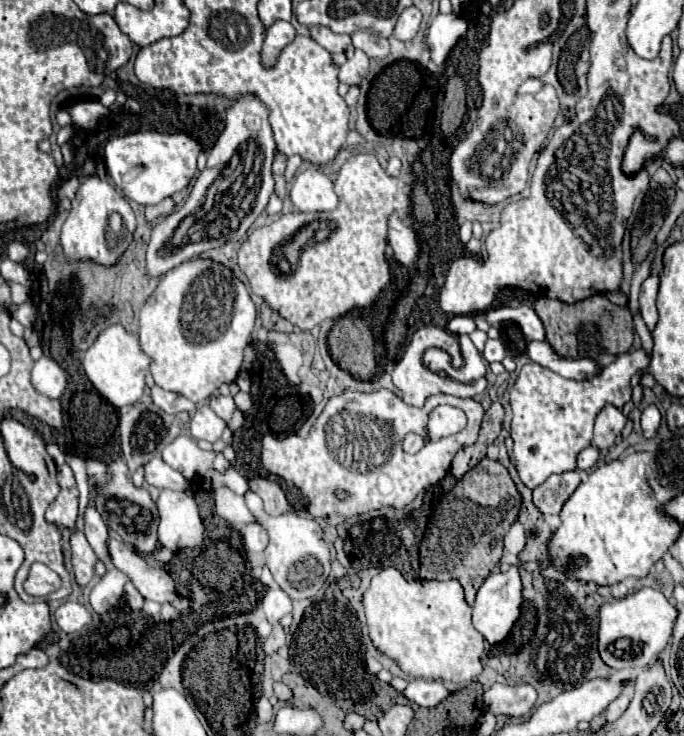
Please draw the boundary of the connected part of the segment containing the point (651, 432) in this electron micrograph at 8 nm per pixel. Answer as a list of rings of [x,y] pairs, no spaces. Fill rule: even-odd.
[[[647,406],[641,414],[641,430],[643,430],[643,436],[645,438],[653,438],[659,430],[659,424],[661,424],[661,414],[657,410],[657,406]]]

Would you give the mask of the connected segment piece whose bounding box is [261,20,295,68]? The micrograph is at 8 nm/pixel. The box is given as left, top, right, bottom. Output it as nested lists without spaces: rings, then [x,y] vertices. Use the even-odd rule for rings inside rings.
[[[275,22],[269,30],[267,30],[267,36],[265,36],[265,42],[263,42],[263,48],[261,48],[261,62],[265,68],[273,68],[275,66],[275,60],[279,58],[279,52],[289,44],[293,42],[295,38],[295,28],[289,24],[289,22]]]

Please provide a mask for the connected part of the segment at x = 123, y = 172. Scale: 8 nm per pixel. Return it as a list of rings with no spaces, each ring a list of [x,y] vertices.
[[[135,132],[117,136],[105,146],[105,164],[113,182],[125,192],[127,198],[149,206],[159,204],[163,198],[173,196],[189,186],[197,172],[197,156],[203,150],[201,142],[193,134],[159,134],[159,132]]]

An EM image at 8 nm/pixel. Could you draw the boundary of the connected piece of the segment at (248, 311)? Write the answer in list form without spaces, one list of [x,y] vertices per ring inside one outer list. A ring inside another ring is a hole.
[[[189,260],[169,270],[161,284],[153,290],[141,310],[139,340],[141,348],[153,358],[151,376],[157,386],[171,390],[189,400],[207,400],[221,384],[231,384],[243,362],[245,346],[251,342],[255,324],[255,304],[249,298],[245,284],[225,266],[211,260]]]

